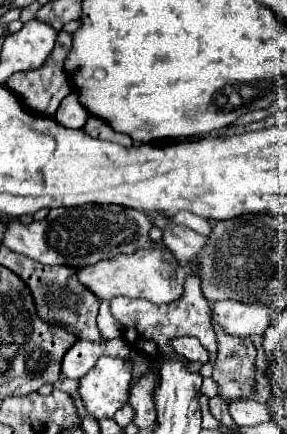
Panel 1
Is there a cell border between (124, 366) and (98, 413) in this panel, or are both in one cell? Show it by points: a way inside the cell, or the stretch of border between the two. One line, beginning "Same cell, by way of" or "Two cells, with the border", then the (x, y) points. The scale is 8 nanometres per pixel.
Same cell, by way of (102, 387)

